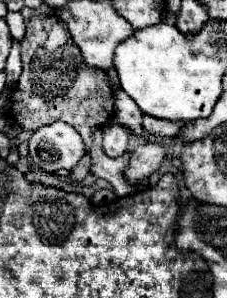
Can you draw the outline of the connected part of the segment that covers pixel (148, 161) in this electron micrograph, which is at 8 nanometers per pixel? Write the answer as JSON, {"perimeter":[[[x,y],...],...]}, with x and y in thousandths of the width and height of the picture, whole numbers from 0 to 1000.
{"perimeter":[[[630,480],[577,507],[577,540],[551,574],[568,614],[621,607],[683,581],[727,534],[727,500],[700,480]]]}

